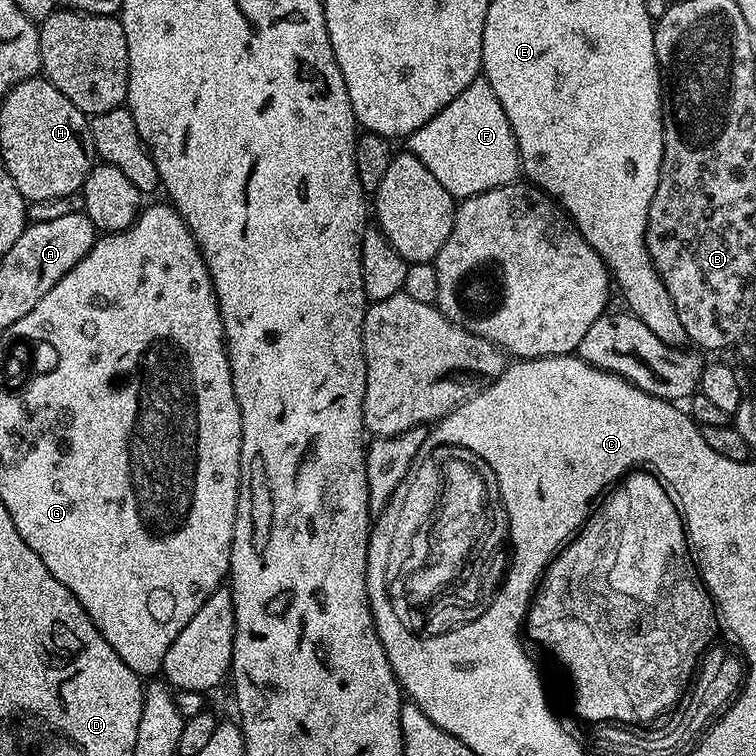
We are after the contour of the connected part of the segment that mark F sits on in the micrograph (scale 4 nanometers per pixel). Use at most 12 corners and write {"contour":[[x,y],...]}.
{"contour":[[470,82],[407,137],[454,198],[515,184],[514,130]]}

